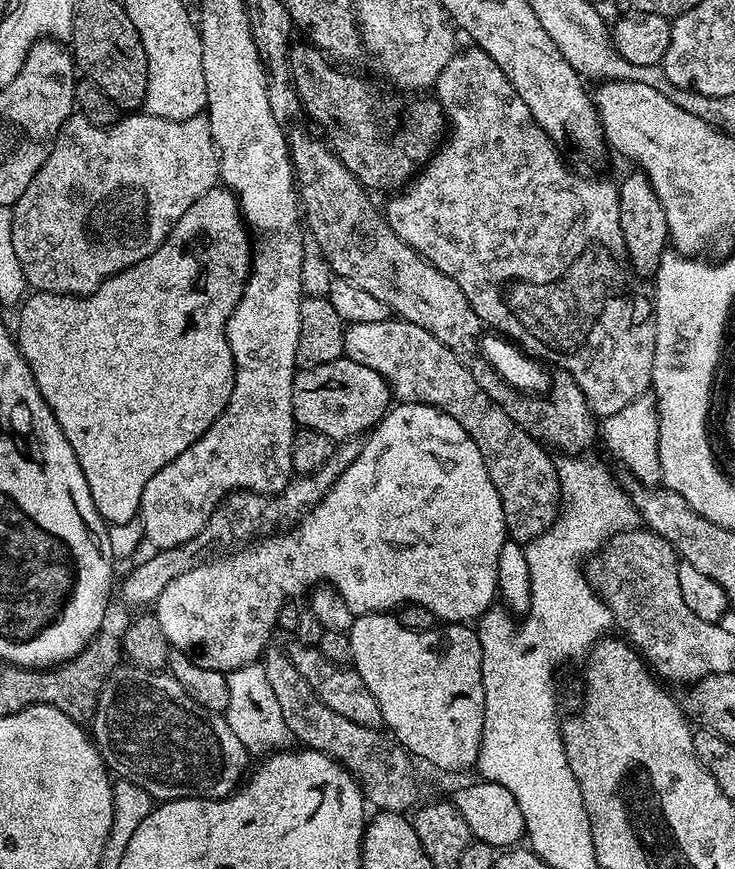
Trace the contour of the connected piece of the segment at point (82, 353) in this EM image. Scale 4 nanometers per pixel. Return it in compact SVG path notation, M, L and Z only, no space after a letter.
M217 186L202 194L202 198L198 198L198 202L194 202L194 206L190 206L190 210L182 214L182 218L178 218L167 240L158 246L158 250L154 250L154 254L131 264L109 280L103 280L98 290L94 290L89 296L63 296L53 292L33 291L19 305L20 321L16 328L14 324L14 339L30 366L42 398L50 406L58 426L62 426L78 458L78 466L82 466L82 474L86 474L86 482L90 486L90 494L94 498L98 514L108 524L121 524L137 519L146 482L150 482L150 478L154 478L154 474L158 474L162 466L174 462L174 458L178 458L182 450L194 446L194 442L198 442L198 438L202 438L202 434L206 434L206 430L214 426L222 410L226 410L226 402L234 390L236 377L236 367L228 341L228 319L230 314L234 314L234 306L238 306L242 298L248 273L252 270L254 244L253 241L248 241L248 236L250 237L250 232L240 215L240 203L237 202L236 195L223 186Z

